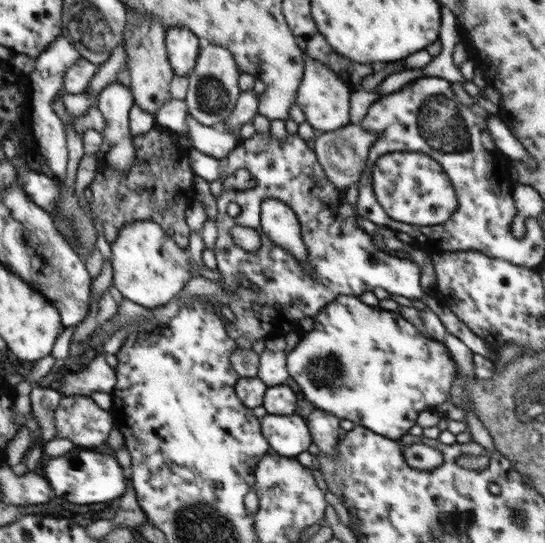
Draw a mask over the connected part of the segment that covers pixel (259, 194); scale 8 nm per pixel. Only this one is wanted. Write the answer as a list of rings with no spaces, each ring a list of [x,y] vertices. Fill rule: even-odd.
[[[261,132],[259,136],[254,134],[237,144],[226,158],[213,158],[195,148],[188,151],[192,172],[207,182],[223,182],[239,168],[249,170],[249,174],[255,178],[255,186],[252,188],[234,189],[229,191],[230,194],[223,192],[216,200],[218,234],[213,252],[222,281],[215,283],[230,295],[227,307],[235,314],[235,320],[225,326],[233,340],[237,340],[239,336],[253,341],[285,337],[289,332],[300,333],[300,318],[314,317],[339,295],[361,297],[364,292],[373,293],[375,288],[381,287],[391,296],[403,296],[412,301],[421,300],[423,290],[420,286],[421,270],[418,264],[411,259],[391,256],[375,246],[372,237],[357,225],[355,217],[359,216],[355,205],[349,205],[345,200],[345,190],[339,190],[330,182],[316,152],[299,135],[288,134],[285,141],[281,141],[270,132]],[[267,199],[284,202],[296,214],[309,257],[309,267],[317,273],[316,278],[305,274],[295,256],[285,248],[277,246],[263,232],[260,206]],[[231,202],[239,204],[240,211],[237,216],[230,216],[227,212],[227,206]],[[233,226],[245,226],[257,231],[261,248],[256,253],[247,253],[239,248],[231,238]],[[240,276],[246,276],[255,288],[242,287]]]

